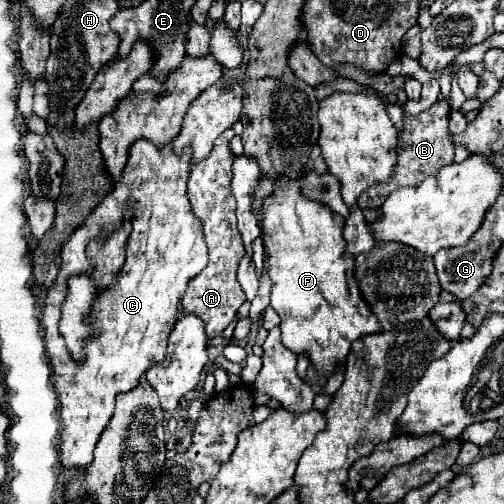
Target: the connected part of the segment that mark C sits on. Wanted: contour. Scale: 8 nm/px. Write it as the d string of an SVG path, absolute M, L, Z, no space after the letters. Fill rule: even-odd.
M148 139L134 141L114 191L102 199L98 209L94 209L66 245L62 245L60 269L46 297L42 325L46 329L44 341L52 365L52 381L60 399L60 463L66 469L80 469L92 463L92 451L98 437L114 413L116 395L138 385L152 361L162 361L166 337L178 313L182 293L186 291L190 277L198 275L208 265L202 223L192 213L186 193L190 159L192 147L174 153L172 143L156 147ZM136 203L138 209L132 217L126 263L116 277L114 289L102 293L98 305L94 305L94 325L98 325L98 333L86 341L86 359L74 361L58 331L60 305L62 297L66 297L66 277L90 269L90 259L86 257L88 241L118 229L118 225L122 225L122 209Z

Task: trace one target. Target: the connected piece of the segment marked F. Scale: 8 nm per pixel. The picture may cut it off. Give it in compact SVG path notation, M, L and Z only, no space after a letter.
M282 177L274 195L264 201L264 261L274 281L270 303L282 319L282 343L298 355L306 351L318 373L332 375L338 361L350 351L352 341L380 331L380 325L362 301L354 273L350 273L354 257L344 255L344 217L302 197L300 183L302 177L294 181Z

